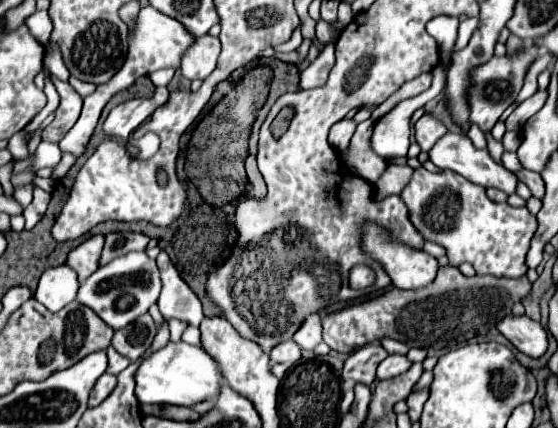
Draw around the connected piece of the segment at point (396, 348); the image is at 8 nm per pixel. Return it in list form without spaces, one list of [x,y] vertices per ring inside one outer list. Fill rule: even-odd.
[[[390,338],[380,340],[380,344],[386,348],[388,354],[406,354],[406,352],[408,352],[408,346],[406,346],[406,344],[396,342],[396,340],[390,340]]]

